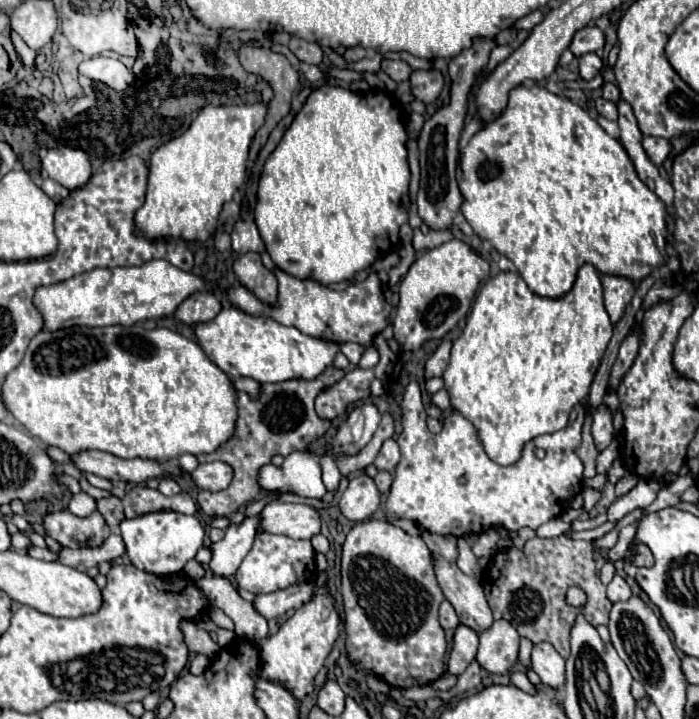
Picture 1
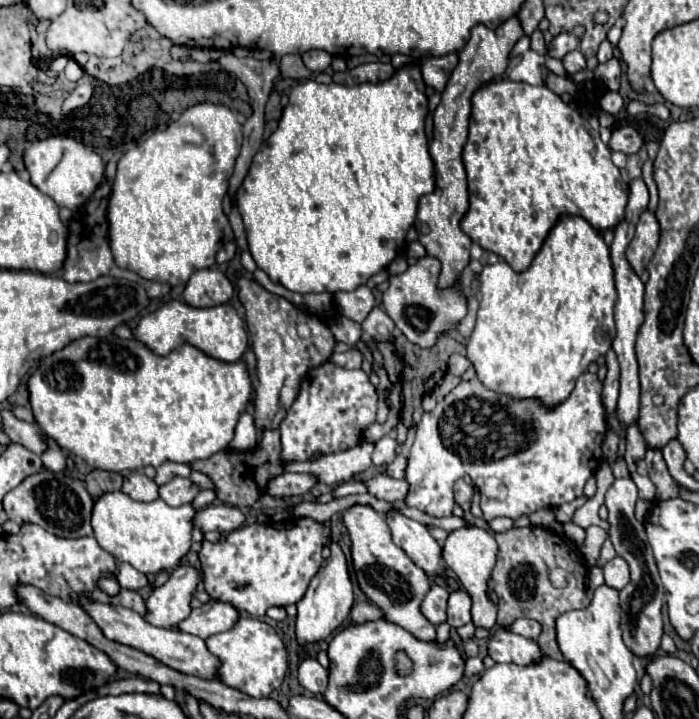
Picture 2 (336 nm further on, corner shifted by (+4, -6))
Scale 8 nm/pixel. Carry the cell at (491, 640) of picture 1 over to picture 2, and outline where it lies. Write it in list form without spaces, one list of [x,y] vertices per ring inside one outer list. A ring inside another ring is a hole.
[[[476,526],[450,532],[450,536],[442,548],[442,558],[444,558],[446,566],[458,576],[460,584],[472,596],[472,622],[474,622],[474,626],[486,628],[486,630],[492,630],[496,626],[496,614],[498,614],[498,606],[488,598],[488,588],[486,588],[492,566],[496,562],[496,550],[498,550],[498,544],[496,544],[494,536],[490,532],[486,532],[484,528],[476,528]]]

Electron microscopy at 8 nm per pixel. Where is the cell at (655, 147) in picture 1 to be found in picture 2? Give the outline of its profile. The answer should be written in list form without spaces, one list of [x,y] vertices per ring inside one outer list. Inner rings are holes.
[[[622,126],[622,128],[616,128],[612,132],[612,138],[608,142],[610,150],[620,150],[624,154],[636,154],[640,148],[642,148],[642,136],[638,134],[636,128],[632,126]]]

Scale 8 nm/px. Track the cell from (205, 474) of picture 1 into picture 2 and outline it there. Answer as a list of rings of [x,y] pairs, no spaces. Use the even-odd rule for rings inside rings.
[[[174,478],[168,484],[160,486],[160,498],[168,504],[168,506],[182,506],[182,504],[190,504],[194,500],[194,496],[200,492],[200,486],[194,484],[188,478]]]

